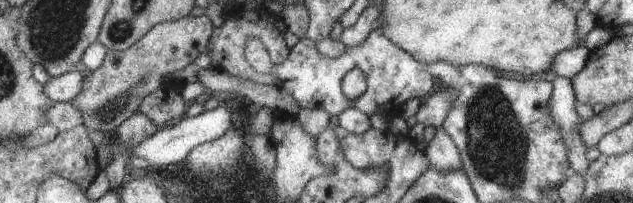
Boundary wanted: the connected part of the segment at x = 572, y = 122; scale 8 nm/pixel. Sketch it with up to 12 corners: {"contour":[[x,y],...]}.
{"contour":[[557,76],[549,106],[564,134],[572,171],[587,176],[571,79]]}

